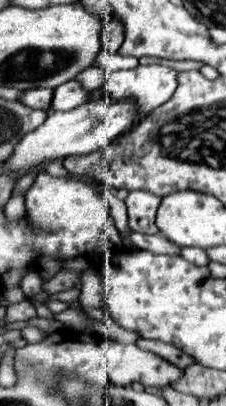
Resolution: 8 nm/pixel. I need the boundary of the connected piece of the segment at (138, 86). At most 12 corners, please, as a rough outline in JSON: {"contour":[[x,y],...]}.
{"contour":[[166,66],[112,72],[112,100],[136,98],[140,120],[172,96],[176,72]]}

